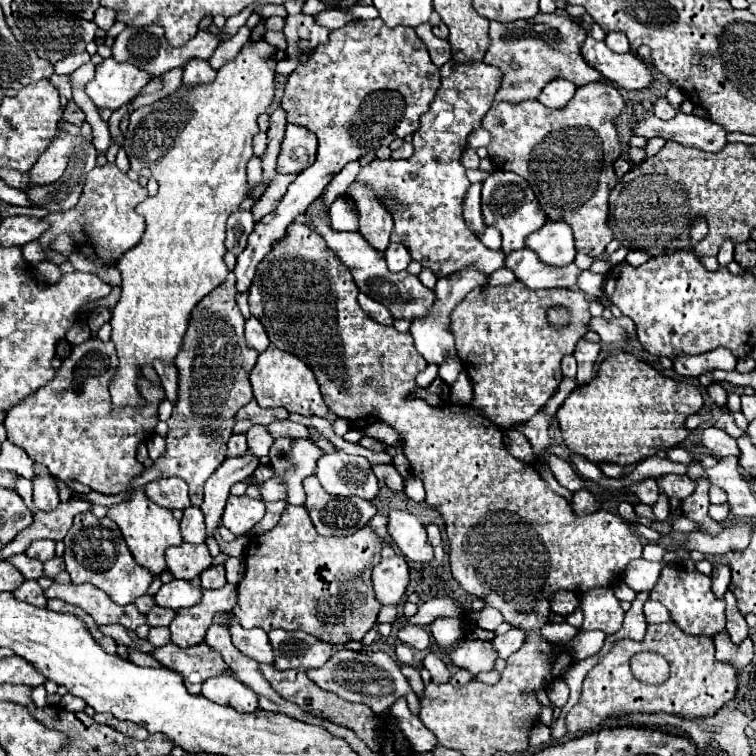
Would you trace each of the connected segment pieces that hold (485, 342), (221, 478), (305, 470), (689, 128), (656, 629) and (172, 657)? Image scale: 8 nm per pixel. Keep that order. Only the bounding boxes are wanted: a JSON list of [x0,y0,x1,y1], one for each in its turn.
[[450,280,590,428],[200,452,258,538],[270,438,322,506],[632,112,726,152],[566,622,736,734],[152,642,228,694]]

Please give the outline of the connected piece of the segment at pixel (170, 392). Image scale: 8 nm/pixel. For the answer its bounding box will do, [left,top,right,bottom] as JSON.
[154,364,178,404]

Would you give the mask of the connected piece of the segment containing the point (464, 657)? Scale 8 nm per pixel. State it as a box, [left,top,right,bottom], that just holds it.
[450,638,498,672]

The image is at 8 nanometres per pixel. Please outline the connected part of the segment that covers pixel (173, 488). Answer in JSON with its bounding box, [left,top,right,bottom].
[146,477,190,510]

